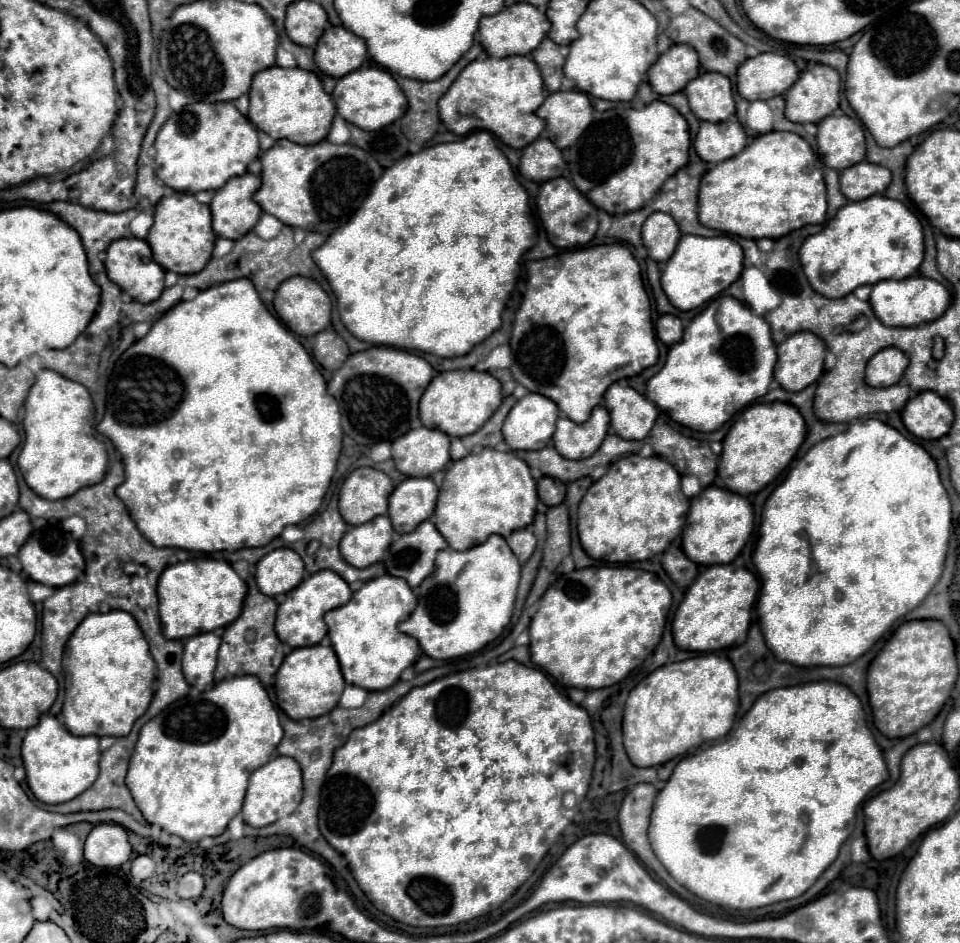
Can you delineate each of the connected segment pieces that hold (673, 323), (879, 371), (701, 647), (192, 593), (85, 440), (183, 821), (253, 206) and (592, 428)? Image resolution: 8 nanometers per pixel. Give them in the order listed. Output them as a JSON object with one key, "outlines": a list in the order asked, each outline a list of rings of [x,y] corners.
{"outlines":[[[[661,315],[661,319],[657,321],[655,329],[657,329],[659,341],[663,341],[665,345],[673,345],[673,343],[681,341],[683,327],[681,327],[679,317],[675,317],[675,315]]],[[[887,347],[887,349],[875,353],[875,357],[871,357],[871,361],[867,363],[865,383],[871,387],[897,385],[899,379],[903,377],[903,371],[907,369],[907,365],[909,365],[909,359],[901,349]]],[[[709,565],[705,567],[693,585],[687,589],[675,619],[673,639],[679,649],[685,651],[719,651],[733,645],[741,645],[747,639],[751,607],[757,599],[759,583],[753,573],[735,565]]],[[[197,557],[169,565],[157,581],[162,633],[167,639],[185,639],[197,633],[227,627],[235,621],[235,617],[239,617],[245,593],[245,581],[227,561]]],[[[43,369],[25,399],[25,443],[19,471],[25,483],[43,499],[65,499],[83,487],[97,485],[107,471],[105,443],[95,437],[95,407],[89,391],[57,371]]],[[[237,675],[213,685],[197,697],[183,697],[171,703],[157,717],[147,721],[139,731],[125,783],[147,823],[197,843],[203,837],[221,835],[227,823],[237,813],[241,814],[249,775],[271,759],[281,739],[283,729],[279,715],[261,681],[255,675]]],[[[245,173],[241,177],[233,177],[223,185],[223,189],[215,191],[211,201],[213,215],[213,231],[217,237],[239,239],[249,233],[261,217],[261,207],[253,201],[253,193],[259,189],[259,175]]],[[[595,407],[585,423],[573,423],[567,417],[559,417],[553,433],[555,449],[567,459],[591,457],[603,443],[609,431],[609,413],[605,407]]]]}

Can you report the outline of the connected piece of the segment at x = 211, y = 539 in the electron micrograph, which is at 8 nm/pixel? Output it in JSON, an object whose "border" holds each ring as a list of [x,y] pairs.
{"border":[[[235,279],[235,281],[227,281],[227,283],[219,283],[217,287],[209,287],[205,291],[199,291],[199,295],[191,301],[181,301],[177,303],[175,307],[171,307],[167,313],[163,313],[155,323],[153,327],[149,329],[149,333],[135,341],[121,357],[119,361],[115,363],[115,369],[113,369],[113,375],[109,379],[109,401],[107,401],[107,409],[105,409],[105,417],[103,421],[97,425],[97,431],[105,437],[111,439],[111,443],[117,447],[117,451],[123,455],[123,465],[125,465],[125,481],[119,485],[116,489],[116,495],[119,495],[119,499],[127,505],[137,529],[143,533],[143,537],[147,537],[147,541],[151,541],[155,547],[177,547],[177,549],[187,549],[187,551],[207,551],[207,553],[213,553],[213,551],[237,551],[241,547],[261,547],[261,545],[267,545],[271,539],[279,537],[279,533],[283,531],[283,527],[287,525],[297,525],[301,521],[305,521],[307,517],[311,517],[319,507],[321,507],[321,501],[327,493],[327,487],[331,483],[331,477],[335,473],[335,465],[337,465],[337,459],[339,459],[339,453],[341,453],[341,439],[343,439],[343,429],[341,429],[341,419],[339,419],[339,405],[333,397],[327,395],[327,389],[325,389],[325,379],[323,375],[319,373],[314,360],[309,357],[309,353],[305,351],[305,347],[295,339],[293,333],[287,331],[285,325],[281,325],[267,309],[265,305],[261,303],[253,283],[249,279]]]}

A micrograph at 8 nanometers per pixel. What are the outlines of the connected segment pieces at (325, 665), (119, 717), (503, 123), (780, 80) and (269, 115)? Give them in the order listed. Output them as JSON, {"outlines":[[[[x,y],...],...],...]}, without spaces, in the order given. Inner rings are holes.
{"outlines":[[[[319,643],[313,647],[299,647],[285,657],[283,665],[277,671],[277,681],[275,681],[277,705],[291,719],[321,717],[329,713],[333,707],[337,707],[343,687],[345,687],[345,679],[339,669],[337,655],[329,645]]],[[[89,613],[69,637],[63,653],[65,703],[61,715],[65,727],[73,735],[127,735],[151,703],[155,669],[155,659],[131,613]]],[[[511,55],[511,57],[505,57],[505,59],[495,59],[495,57],[487,57],[483,61],[475,59],[459,73],[455,83],[441,97],[441,101],[439,101],[439,117],[445,123],[445,127],[449,131],[453,131],[455,135],[467,135],[471,131],[483,129],[483,131],[493,133],[501,143],[505,143],[505,145],[509,145],[513,149],[523,149],[531,141],[535,141],[541,135],[543,127],[545,127],[545,121],[535,115],[537,107],[545,101],[545,95],[547,93],[545,93],[545,87],[543,87],[539,67],[531,57],[527,57],[527,55]]],[[[759,53],[737,71],[737,93],[743,99],[771,99],[783,95],[799,77],[797,65],[779,53]]],[[[273,65],[255,73],[249,99],[249,119],[257,129],[269,133],[273,139],[287,137],[289,141],[299,141],[299,145],[323,141],[335,117],[335,103],[325,93],[319,77],[313,71],[303,71],[299,67],[283,69]]]]}

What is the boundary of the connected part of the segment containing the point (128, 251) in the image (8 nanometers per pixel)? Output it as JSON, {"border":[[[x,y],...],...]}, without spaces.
{"border":[[[125,237],[125,239],[113,241],[107,249],[105,269],[107,269],[107,275],[111,277],[111,281],[115,281],[127,295],[131,295],[139,303],[153,303],[155,299],[159,299],[159,295],[165,289],[165,285],[163,285],[165,271],[161,265],[155,263],[153,253],[143,239]]]}

